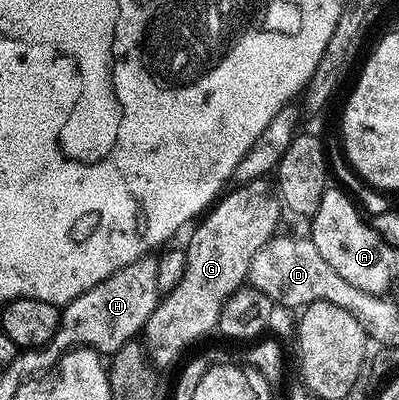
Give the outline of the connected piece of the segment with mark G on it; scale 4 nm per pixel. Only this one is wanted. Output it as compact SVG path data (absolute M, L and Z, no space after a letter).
M268 179L254 180L234 189L234 192L226 191L204 213L203 219L196 225L198 228L189 236L189 244L185 248L187 266L183 270L183 278L179 278L179 286L164 293L151 318L147 318L143 343L154 365L171 363L188 344L216 329L223 302L236 288L246 283L251 258L255 258L255 254L259 254L261 247L278 231L277 223L281 220L283 205Z

